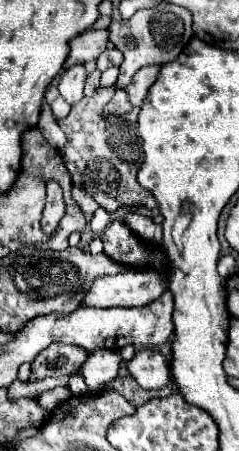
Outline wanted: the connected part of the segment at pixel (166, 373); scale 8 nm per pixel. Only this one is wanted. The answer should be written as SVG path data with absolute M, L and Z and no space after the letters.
M150 348L136 352L134 358L128 362L128 370L146 390L158 390L172 382L168 358Z

